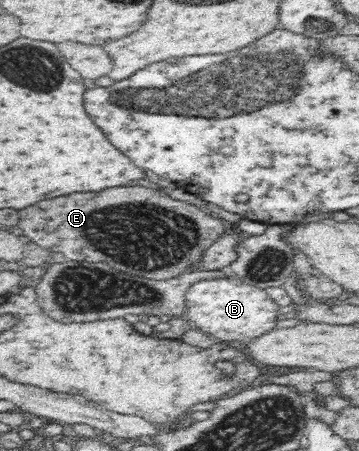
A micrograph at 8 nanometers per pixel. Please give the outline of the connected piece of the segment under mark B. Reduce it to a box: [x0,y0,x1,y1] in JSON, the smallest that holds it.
[186,277,278,345]

